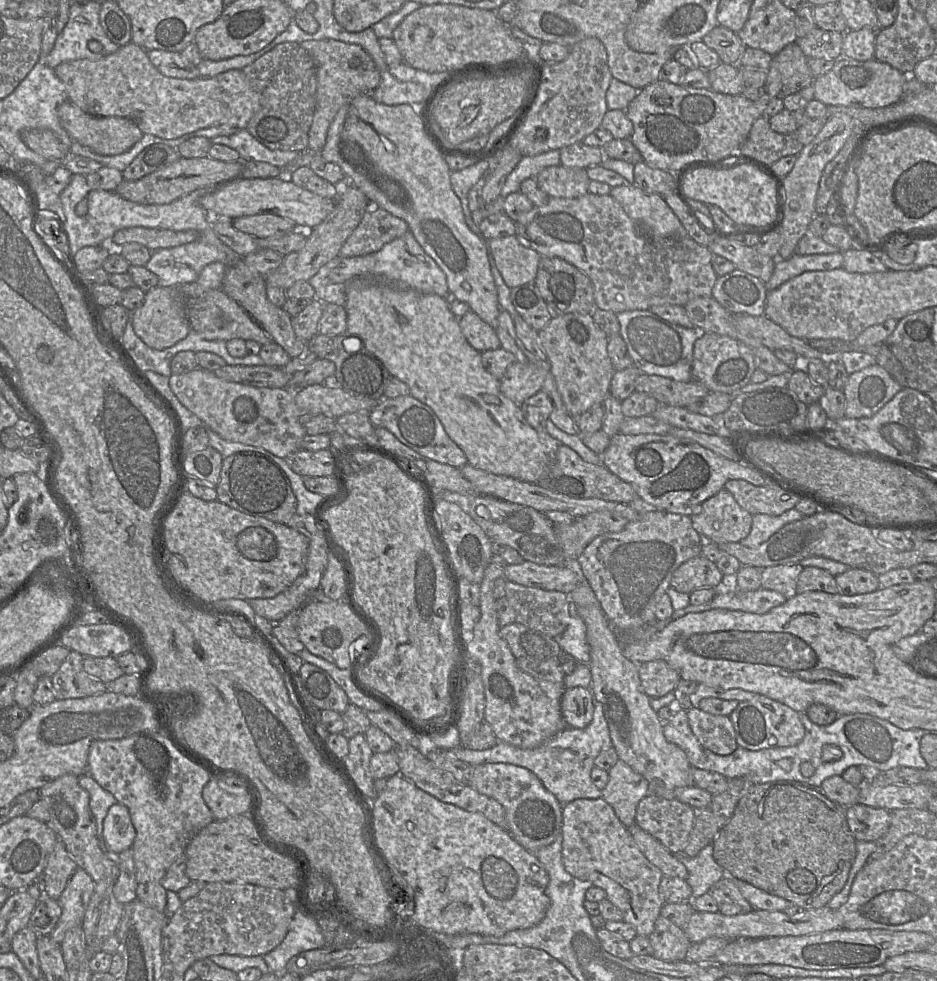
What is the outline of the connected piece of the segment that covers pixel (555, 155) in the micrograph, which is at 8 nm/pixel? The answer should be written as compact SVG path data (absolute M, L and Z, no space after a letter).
M551 150L538 155L524 156L513 171L508 175L501 190L500 197L518 192L521 183L531 177L536 177L543 169L560 165L559 150Z

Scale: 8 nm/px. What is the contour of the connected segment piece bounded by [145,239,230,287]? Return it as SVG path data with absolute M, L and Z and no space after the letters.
M200 239L183 245L161 248L152 251L151 259L145 268L157 275L158 286L170 287L196 282L201 271L210 263L222 262L226 266L230 265L230 260L224 252L219 251L215 246Z

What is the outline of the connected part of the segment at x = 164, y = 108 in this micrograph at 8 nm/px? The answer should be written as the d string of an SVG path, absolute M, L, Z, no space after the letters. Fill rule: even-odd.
M133 42L100 59L63 62L55 73L63 82L68 99L84 112L128 118L143 133L164 139L221 125L246 129L259 105L259 97L242 70L196 79L168 77L152 64L147 50Z

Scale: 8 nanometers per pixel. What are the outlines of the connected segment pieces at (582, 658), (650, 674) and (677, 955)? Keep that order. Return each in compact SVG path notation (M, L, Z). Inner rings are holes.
M572 603L569 605L570 620L565 631L555 638L561 651L572 655L579 664L588 665L590 662L590 647L586 639L586 625L576 614Z
M662 660L638 664L638 671L641 686L650 698L659 698L672 692L681 680L678 672Z
M660 915L649 936L653 956L664 961L684 961L691 944L684 930Z

